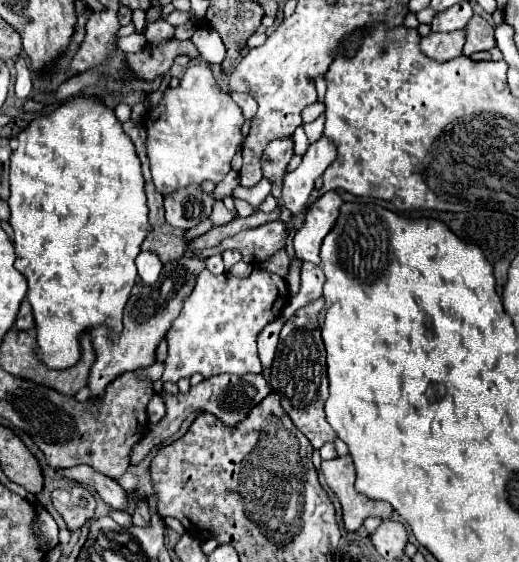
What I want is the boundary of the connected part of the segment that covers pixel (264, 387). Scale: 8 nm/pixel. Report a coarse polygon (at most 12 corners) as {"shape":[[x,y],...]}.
{"shape":[[262,375],[208,377],[166,393],[166,415],[130,453],[140,463],[192,411],[236,427],[270,393]]}

